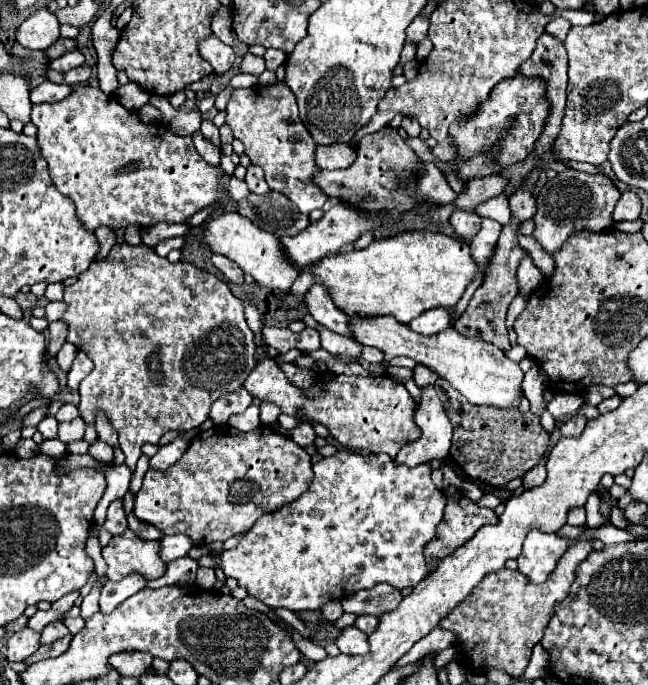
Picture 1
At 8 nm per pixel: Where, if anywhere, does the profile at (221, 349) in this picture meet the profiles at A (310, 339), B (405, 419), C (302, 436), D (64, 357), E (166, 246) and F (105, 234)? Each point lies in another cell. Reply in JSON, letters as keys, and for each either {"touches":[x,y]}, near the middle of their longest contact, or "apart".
{"A":"apart","B":{"touches":[248,374]},"C":"apart","D":{"touches":[73,344]},"E":{"touches":[158,254]},"F":{"touches":[108,254]}}

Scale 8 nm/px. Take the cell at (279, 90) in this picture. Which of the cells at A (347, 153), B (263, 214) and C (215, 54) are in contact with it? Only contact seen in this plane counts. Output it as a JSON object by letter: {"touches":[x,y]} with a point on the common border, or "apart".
{"A":{"touches":[315,159]},"B":{"touches":[290,200]},"C":"apart"}

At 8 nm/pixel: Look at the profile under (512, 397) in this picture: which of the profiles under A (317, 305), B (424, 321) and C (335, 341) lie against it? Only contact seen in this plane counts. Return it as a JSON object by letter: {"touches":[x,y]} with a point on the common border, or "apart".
{"A":{"touches":[351,328]},"B":{"touches":[424,334]},"C":{"touches":[358,342]}}

